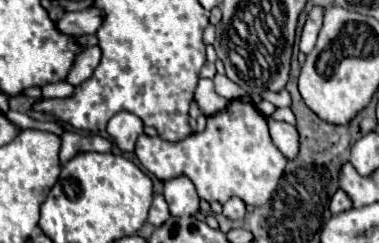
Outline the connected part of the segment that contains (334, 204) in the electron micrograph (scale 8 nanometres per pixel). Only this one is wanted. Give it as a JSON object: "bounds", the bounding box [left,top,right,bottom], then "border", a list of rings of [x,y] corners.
{"bounds":[329,190,351,214],"border":[[[337,190],[329,202],[329,212],[331,214],[339,214],[339,212],[345,212],[351,208],[351,200],[349,196],[343,192],[343,190]]]}

